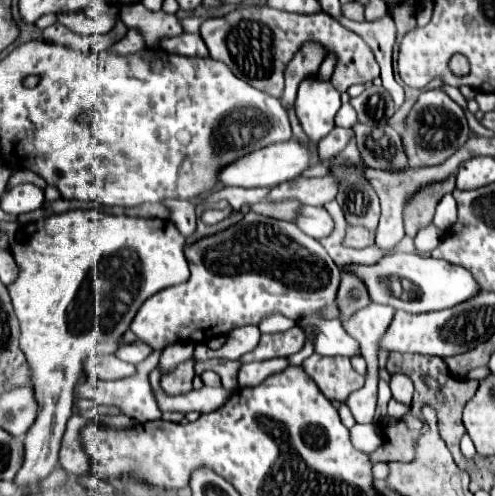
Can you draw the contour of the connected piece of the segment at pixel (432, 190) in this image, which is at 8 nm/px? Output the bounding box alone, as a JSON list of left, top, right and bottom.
[405,177,455,237]

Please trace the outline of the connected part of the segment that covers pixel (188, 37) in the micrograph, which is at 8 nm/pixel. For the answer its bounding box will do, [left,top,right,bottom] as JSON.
[161,33,207,57]

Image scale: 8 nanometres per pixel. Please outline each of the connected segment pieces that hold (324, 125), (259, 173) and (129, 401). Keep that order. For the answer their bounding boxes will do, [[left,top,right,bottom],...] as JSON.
[[295,75,341,143],[219,139,311,187],[79,351,163,423]]

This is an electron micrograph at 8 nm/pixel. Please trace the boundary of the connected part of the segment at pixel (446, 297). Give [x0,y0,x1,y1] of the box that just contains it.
[343,253,479,313]

